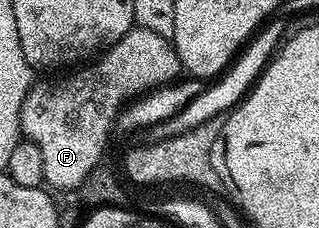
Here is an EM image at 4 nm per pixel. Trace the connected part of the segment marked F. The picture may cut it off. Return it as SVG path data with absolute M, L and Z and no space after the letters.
M133 26L132 30L126 32L117 43L107 48L104 57L97 67L81 66L76 69L81 71L76 71L73 75L64 75L61 79L48 79L45 83L33 82L32 88L26 93L26 101L22 101L20 130L27 142L38 145L38 150L42 153L44 183L49 188L79 188L85 177L96 167L101 166L103 159L100 158L104 155L108 134L113 134L116 117L125 104L129 104L137 97L145 96L157 87L179 80L182 75L180 58L172 46L171 39L158 37L158 33L150 33L150 29Z

